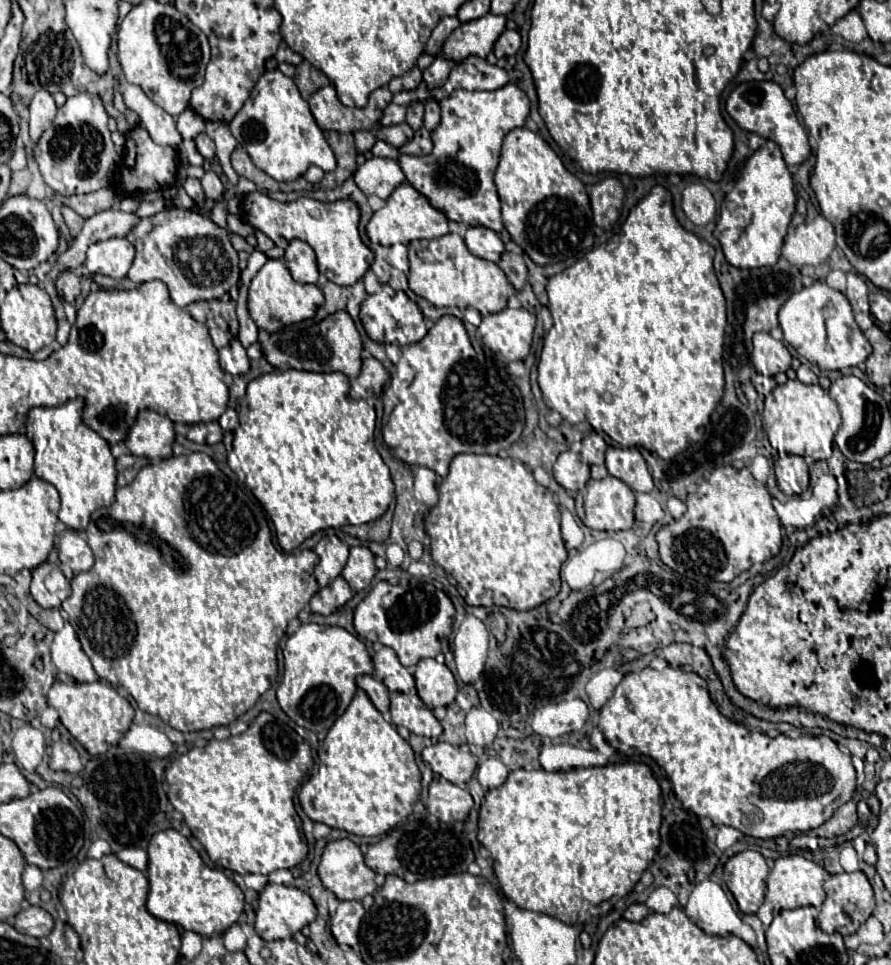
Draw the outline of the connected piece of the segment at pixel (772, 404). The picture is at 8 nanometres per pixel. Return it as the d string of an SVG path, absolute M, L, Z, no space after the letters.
M789 379L785 385L777 385L773 393L765 398L763 409L763 429L775 449L783 447L791 455L801 455L809 459L829 459L833 449L833 435L841 425L841 415L837 403L819 385L803 385L797 379Z

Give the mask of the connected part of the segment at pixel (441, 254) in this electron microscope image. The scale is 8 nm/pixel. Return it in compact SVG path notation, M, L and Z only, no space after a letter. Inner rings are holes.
M447 233L443 237L437 237L437 239L431 239L431 241L411 241L409 243L409 288L418 299L414 301L417 303L419 299L425 299L427 303L435 305L437 307L437 313L441 315L453 315L458 319L461 319L466 327L468 335L470 337L473 347L477 352L477 360L482 362L485 360L484 352L478 341L477 327L469 322L469 308L474 308L481 313L481 315L491 315L491 313L499 313L507 307L507 299L511 295L515 294L513 285L507 281L505 273L491 261L481 261L479 257L473 257L473 253L469 253L463 237L455 235L455 233Z

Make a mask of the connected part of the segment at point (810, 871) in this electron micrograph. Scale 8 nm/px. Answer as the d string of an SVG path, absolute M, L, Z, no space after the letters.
M791 853L787 857L779 857L770 869L767 878L767 895L765 899L773 905L775 911L781 909L799 909L805 905L813 905L813 907L821 907L821 903L825 901L825 891L823 891L823 883L825 883L825 869L819 867L813 861L807 861L805 857Z

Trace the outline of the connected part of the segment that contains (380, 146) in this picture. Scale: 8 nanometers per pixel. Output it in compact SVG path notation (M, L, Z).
M381 139L375 141L375 145L371 147L371 153L373 153L375 157L387 157L387 159L397 159L397 157L399 157L397 148L389 145L387 141L381 141Z

